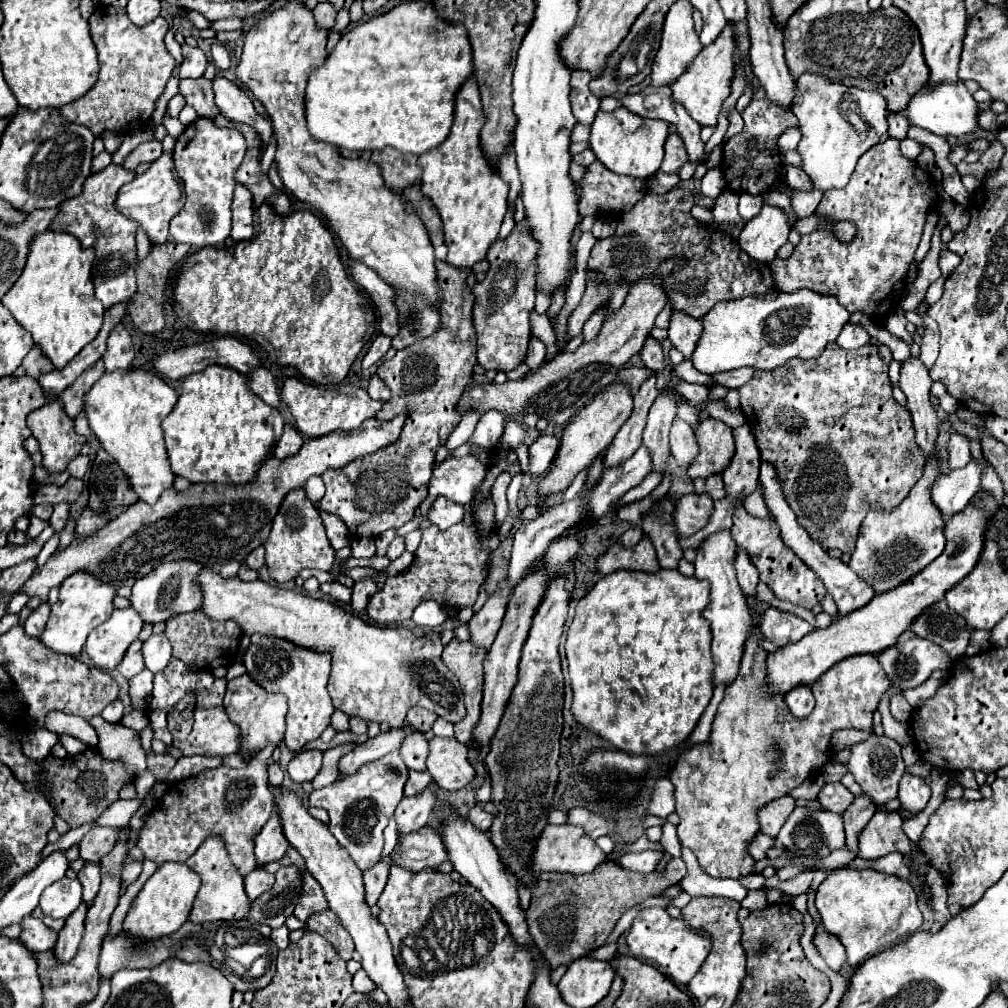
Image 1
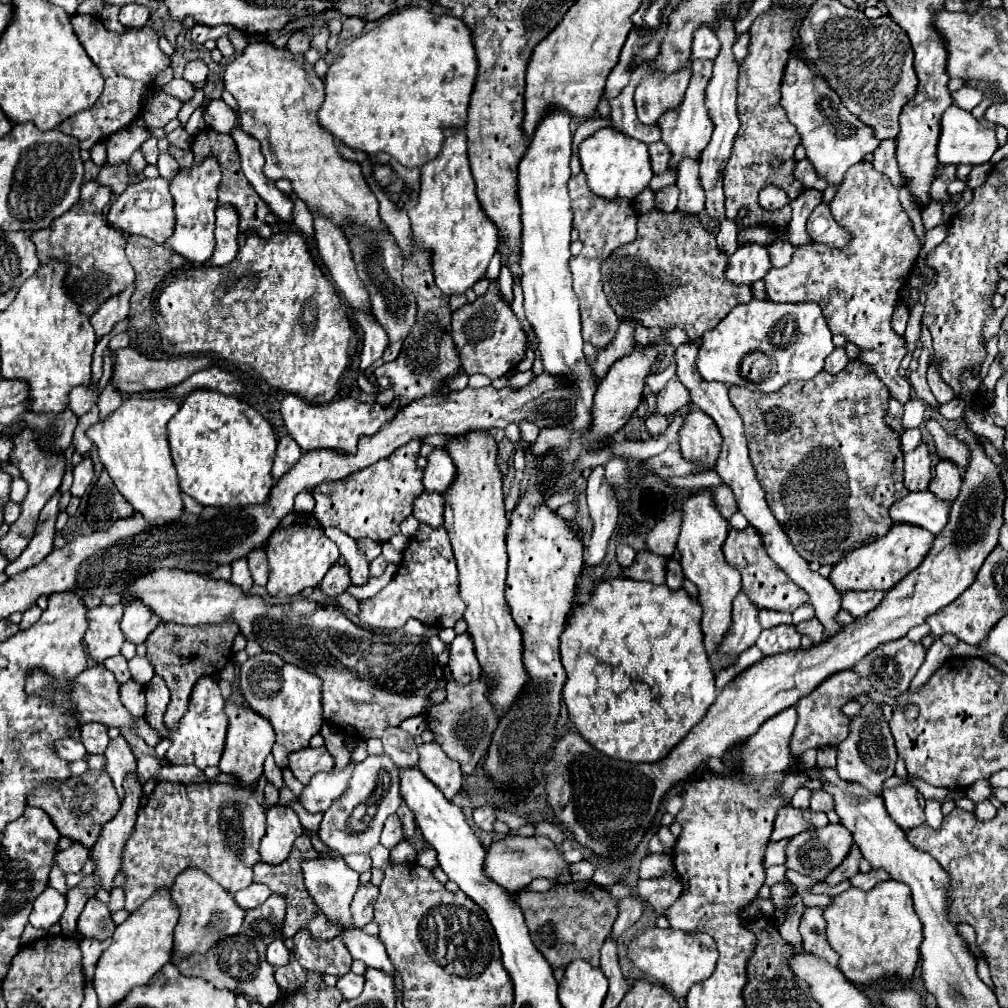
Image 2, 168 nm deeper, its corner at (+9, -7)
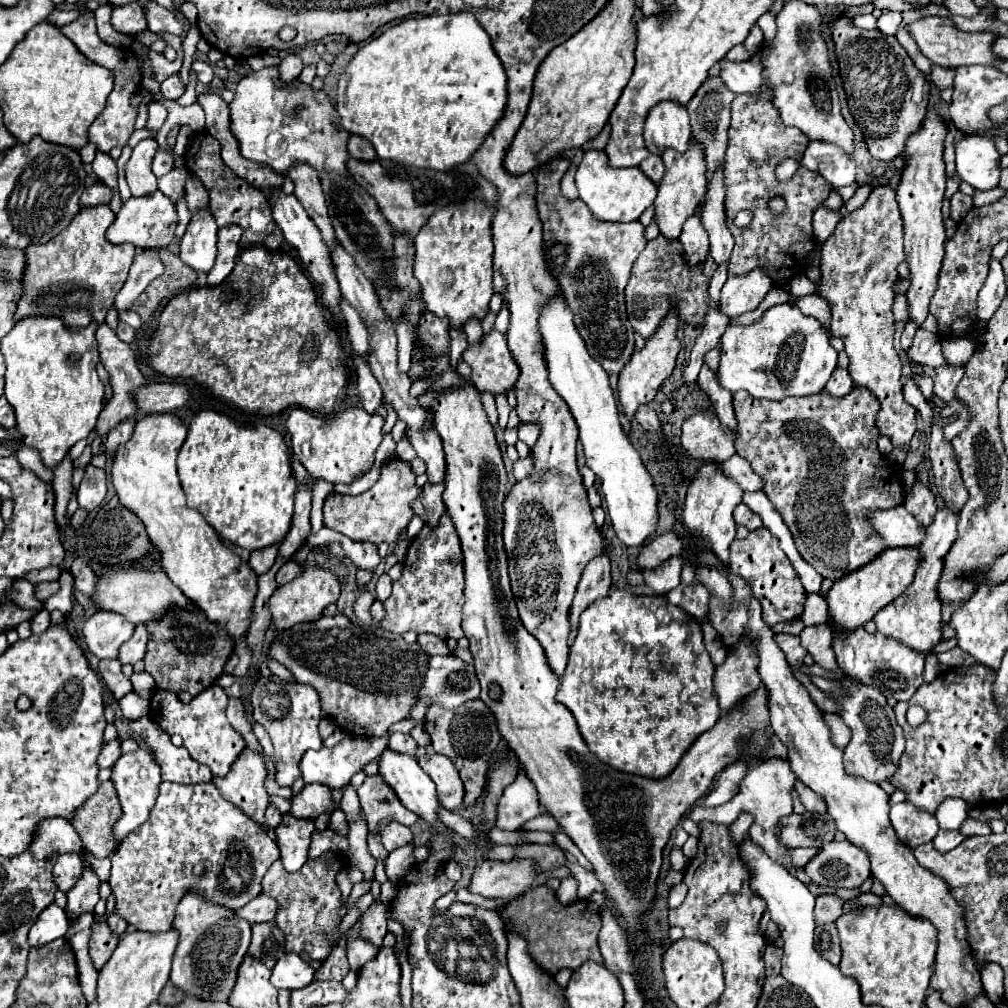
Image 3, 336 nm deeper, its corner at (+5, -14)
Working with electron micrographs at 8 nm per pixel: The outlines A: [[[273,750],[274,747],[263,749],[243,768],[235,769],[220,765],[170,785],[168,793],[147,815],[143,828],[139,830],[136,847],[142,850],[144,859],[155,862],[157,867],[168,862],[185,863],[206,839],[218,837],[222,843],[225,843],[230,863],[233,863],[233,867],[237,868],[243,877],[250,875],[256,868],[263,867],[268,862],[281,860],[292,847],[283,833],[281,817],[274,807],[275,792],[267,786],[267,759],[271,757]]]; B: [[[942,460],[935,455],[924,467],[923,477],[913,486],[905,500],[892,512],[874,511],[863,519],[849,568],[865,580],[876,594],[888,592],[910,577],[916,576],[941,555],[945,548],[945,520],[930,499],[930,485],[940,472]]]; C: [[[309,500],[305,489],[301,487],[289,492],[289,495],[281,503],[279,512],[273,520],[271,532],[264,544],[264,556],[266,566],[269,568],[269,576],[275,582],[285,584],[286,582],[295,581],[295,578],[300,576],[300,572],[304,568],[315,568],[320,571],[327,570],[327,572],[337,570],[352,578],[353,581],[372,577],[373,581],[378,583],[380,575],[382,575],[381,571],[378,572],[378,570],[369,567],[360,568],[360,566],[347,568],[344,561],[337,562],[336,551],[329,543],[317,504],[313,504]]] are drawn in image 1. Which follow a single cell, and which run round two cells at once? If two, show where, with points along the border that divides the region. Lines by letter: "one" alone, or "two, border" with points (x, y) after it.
A: two, border (274, 809), (268, 820), (254, 836), (253, 852), (258, 866)
B: one
C: one

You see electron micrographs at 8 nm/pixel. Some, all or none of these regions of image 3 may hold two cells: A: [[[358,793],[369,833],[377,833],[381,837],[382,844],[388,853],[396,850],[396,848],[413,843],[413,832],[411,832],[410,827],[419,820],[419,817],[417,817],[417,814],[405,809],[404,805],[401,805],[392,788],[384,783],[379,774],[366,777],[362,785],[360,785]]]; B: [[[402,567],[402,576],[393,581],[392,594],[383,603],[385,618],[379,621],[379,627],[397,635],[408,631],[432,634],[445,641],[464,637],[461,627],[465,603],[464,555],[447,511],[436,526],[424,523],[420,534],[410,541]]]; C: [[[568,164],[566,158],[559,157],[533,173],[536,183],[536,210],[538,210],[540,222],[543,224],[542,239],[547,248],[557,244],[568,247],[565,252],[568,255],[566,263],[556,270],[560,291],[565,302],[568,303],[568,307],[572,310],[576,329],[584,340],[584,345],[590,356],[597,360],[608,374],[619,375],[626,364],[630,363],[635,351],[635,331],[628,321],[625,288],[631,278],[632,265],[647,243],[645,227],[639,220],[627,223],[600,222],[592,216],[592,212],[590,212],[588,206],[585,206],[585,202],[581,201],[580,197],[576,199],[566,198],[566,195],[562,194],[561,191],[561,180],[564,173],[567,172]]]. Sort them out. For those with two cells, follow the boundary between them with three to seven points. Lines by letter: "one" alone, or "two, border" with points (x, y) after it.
A: two, border (409, 827), (399, 822), (390, 821), (378, 834)
B: one
C: one

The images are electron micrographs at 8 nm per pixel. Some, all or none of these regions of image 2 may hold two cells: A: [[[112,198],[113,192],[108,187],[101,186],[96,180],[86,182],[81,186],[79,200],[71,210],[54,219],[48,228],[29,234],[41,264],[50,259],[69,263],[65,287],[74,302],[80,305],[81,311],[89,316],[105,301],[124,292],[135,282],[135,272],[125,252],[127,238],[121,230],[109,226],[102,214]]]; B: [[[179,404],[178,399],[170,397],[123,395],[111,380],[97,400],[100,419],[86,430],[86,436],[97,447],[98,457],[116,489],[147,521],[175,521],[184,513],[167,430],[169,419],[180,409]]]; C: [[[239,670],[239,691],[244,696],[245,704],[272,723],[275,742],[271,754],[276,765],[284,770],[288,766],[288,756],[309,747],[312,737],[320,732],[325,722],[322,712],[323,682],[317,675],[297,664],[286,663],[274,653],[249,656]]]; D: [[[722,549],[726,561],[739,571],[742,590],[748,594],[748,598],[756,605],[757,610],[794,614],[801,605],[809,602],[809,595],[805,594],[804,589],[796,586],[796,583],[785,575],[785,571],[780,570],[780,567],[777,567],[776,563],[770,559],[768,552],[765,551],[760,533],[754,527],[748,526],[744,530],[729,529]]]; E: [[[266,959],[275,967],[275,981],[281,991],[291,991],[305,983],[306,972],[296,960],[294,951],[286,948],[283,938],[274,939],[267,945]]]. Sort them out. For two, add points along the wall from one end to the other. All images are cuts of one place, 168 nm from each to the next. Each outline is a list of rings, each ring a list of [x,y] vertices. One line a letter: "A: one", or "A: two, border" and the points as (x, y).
A: one
B: two, border (124, 395), (122, 401), (112, 412), (106, 417), (100, 418)
C: one
D: one
E: two, border (289, 951), (287, 963), (275, 968)

